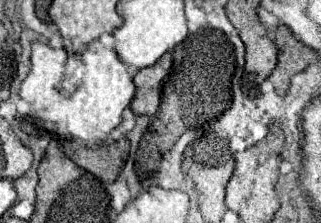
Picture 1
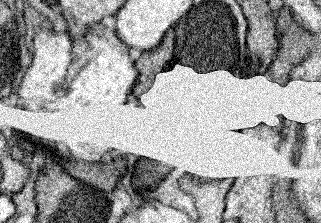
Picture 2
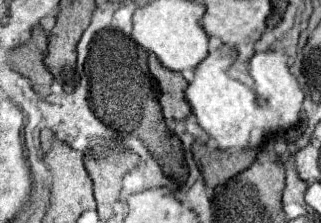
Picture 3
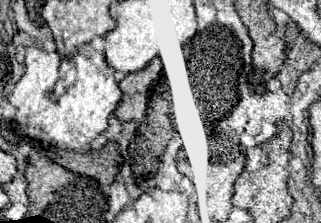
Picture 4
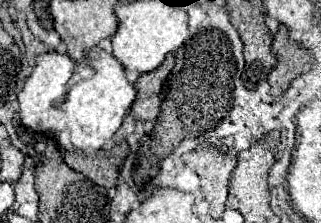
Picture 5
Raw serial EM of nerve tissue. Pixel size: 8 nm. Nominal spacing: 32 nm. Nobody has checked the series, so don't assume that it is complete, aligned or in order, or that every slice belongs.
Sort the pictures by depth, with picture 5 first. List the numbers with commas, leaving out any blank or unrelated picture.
5, 3, 2, 4, 1

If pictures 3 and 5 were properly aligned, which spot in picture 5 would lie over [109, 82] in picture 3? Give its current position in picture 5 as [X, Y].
[211, 82]

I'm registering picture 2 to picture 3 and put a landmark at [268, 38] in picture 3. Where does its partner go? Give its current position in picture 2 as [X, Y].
[55, 18]

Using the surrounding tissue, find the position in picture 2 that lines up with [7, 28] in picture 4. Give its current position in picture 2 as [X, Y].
[18, 5]

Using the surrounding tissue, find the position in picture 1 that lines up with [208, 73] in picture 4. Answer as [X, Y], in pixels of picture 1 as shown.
[202, 75]

